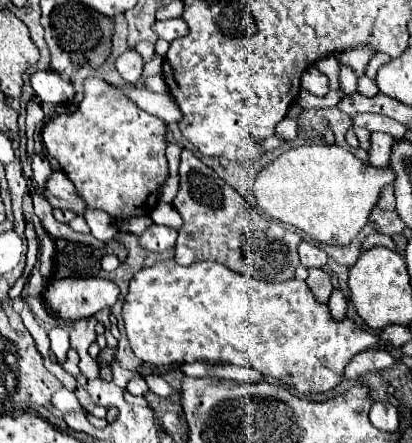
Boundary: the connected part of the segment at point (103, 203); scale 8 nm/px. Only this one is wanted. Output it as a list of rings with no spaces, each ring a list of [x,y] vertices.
[[[86,79],[84,93],[86,97],[76,113],[56,115],[46,123],[42,141],[48,155],[60,163],[60,169],[76,185],[76,191],[86,199],[86,203],[90,203],[90,209],[102,209],[114,219],[122,219],[128,215],[150,215],[150,211],[160,201],[160,187],[168,179],[166,123],[140,109],[128,95],[124,95],[104,79]]]

